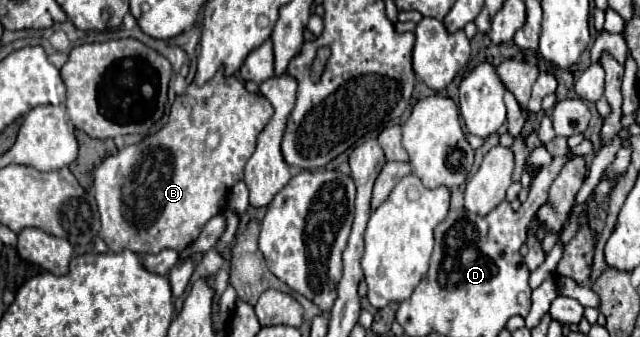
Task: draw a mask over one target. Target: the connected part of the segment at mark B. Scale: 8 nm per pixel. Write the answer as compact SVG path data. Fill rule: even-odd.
M219 72L201 88L189 84L189 88L173 102L169 122L159 132L147 136L141 144L125 146L95 168L93 190L101 214L99 238L111 252L131 250L135 254L159 254L163 248L177 252L185 250L199 236L205 222L209 222L225 208L227 194L233 184L243 178L245 162L255 152L257 136L269 122L271 114L273 106L261 94L247 92L243 82L239 82L235 76L225 78L223 72ZM211 132L217 132L219 142L217 148L207 150L205 140Z

